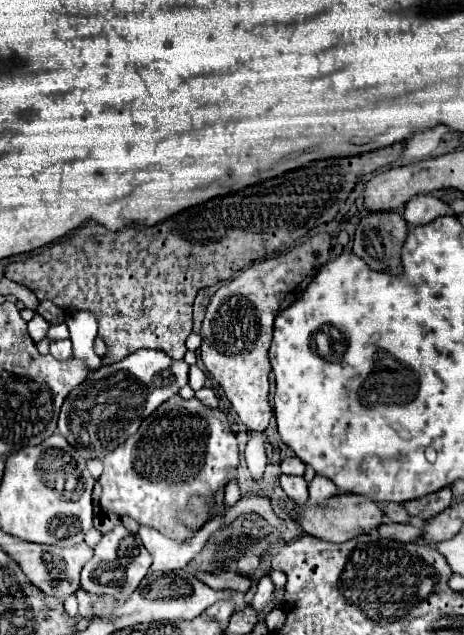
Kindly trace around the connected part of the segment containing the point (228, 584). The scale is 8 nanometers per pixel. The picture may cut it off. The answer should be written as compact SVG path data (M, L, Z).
M221 572L221 574L197 574L197 578L201 578L207 586L211 586L213 590L233 590L233 592L247 592L253 584L253 580L249 576L237 574L237 572Z

